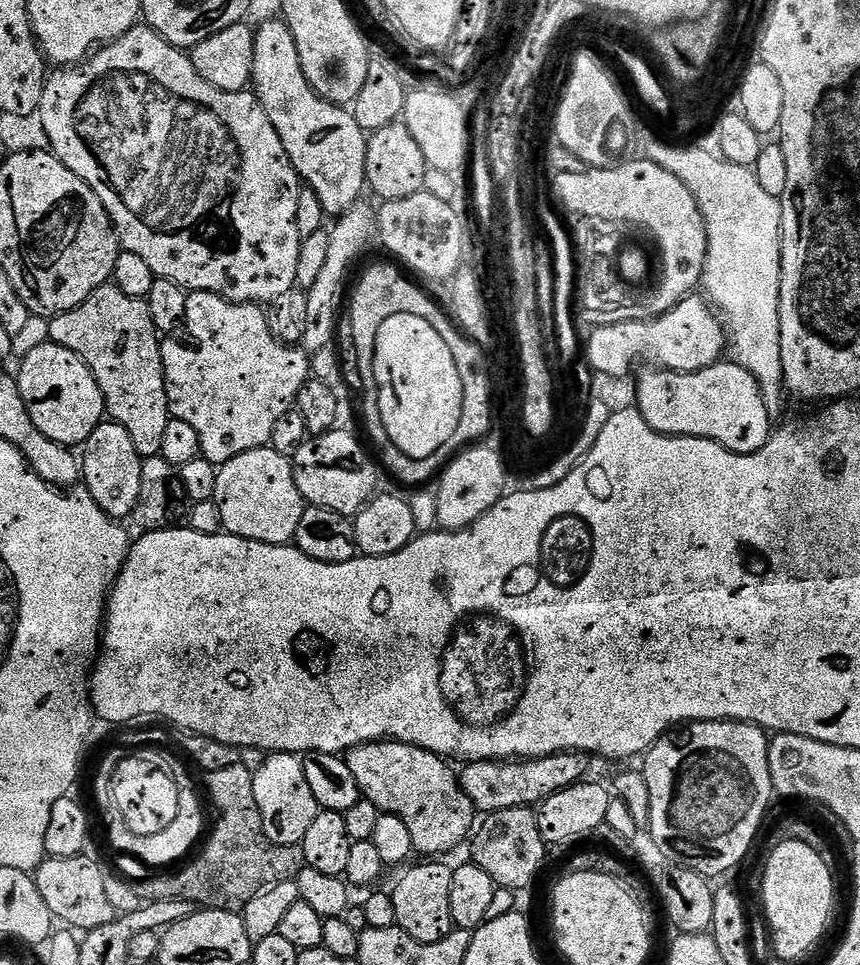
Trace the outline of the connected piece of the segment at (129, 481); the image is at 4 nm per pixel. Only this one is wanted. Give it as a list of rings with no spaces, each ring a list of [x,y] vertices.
[[[102,422],[90,434],[90,438],[82,445],[82,484],[94,502],[100,509],[113,520],[120,522],[125,518],[131,517],[134,506],[138,502],[138,490],[142,490],[142,466],[144,461],[134,450],[134,442],[130,439],[130,434],[120,424]]]

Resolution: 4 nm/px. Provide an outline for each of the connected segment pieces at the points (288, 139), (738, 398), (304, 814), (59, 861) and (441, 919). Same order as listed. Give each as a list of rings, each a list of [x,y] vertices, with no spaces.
[[[283,19],[268,20],[261,28],[255,29],[256,40],[252,44],[252,83],[256,97],[260,100],[262,110],[266,110],[266,118],[278,130],[278,138],[282,138],[282,146],[286,146],[286,154],[299,174],[301,181],[318,194],[318,202],[322,202],[322,210],[329,217],[339,218],[344,213],[357,207],[360,195],[366,192],[366,150],[368,136],[358,126],[351,111],[339,104],[331,104],[323,100],[313,90],[310,82],[306,82],[306,74],[302,74],[302,62],[298,58],[298,46],[294,42],[294,34],[290,34],[288,25]]]
[[[721,362],[697,372],[651,371],[635,377],[635,407],[654,430],[667,436],[713,440],[737,456],[754,454],[766,446],[774,420],[766,410],[760,384],[742,365]]]
[[[290,752],[271,753],[262,770],[254,774],[254,798],[258,798],[266,838],[275,844],[303,845],[306,830],[310,830],[314,818],[322,810],[314,798],[314,790],[310,790],[310,782],[306,782],[303,759]]]
[[[88,854],[71,856],[70,858],[58,858],[48,856],[41,862],[40,867],[34,873],[34,879],[38,886],[38,894],[42,894],[42,902],[50,906],[53,917],[60,920],[61,925],[81,933],[90,930],[98,930],[98,926],[107,926],[114,922],[118,913],[106,894],[106,872],[102,870]]]
[[[420,862],[413,868],[405,867],[400,881],[390,888],[390,895],[394,902],[396,927],[401,928],[414,942],[433,944],[442,942],[446,934],[454,930],[452,915],[450,914],[450,885],[454,883],[452,877],[453,865],[440,864],[444,862]]]

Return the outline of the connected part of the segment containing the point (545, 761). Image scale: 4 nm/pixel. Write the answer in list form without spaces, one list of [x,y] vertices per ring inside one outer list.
[[[559,752],[543,756],[537,760],[474,760],[463,765],[459,769],[458,779],[460,788],[470,798],[470,802],[476,807],[477,813],[487,814],[498,810],[510,810],[511,808],[532,808],[539,806],[543,800],[550,798],[550,794],[558,794],[558,790],[566,790],[571,784],[579,784],[585,779],[588,772],[589,757],[583,752]]]

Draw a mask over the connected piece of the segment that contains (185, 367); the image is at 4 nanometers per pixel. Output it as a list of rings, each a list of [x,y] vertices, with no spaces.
[[[188,292],[182,325],[183,332],[185,340],[168,338],[160,346],[166,394],[168,395],[168,411],[171,419],[186,422],[186,426],[193,428],[194,434],[198,434],[201,457],[217,466],[230,462],[230,458],[234,458],[238,454],[246,454],[255,448],[263,448],[270,445],[270,434],[274,434],[274,426],[278,422],[278,418],[282,418],[282,414],[293,411],[299,391],[310,379],[307,360],[309,357],[299,347],[288,347],[274,340],[273,335],[270,334],[270,326],[267,325],[266,311],[261,305],[236,304],[233,300],[227,300],[218,294],[210,294],[209,292]]]

